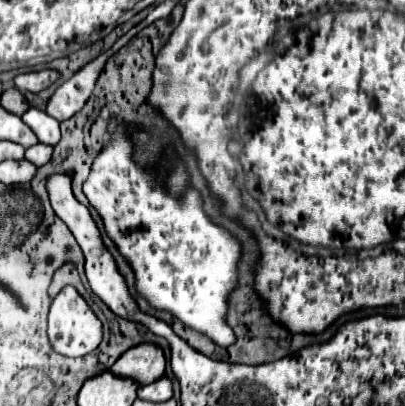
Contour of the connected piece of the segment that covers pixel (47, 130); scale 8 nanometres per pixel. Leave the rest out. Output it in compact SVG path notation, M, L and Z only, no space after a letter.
M28 108L22 114L22 120L32 128L32 132L38 136L38 140L42 144L54 146L60 142L60 124L46 112L42 112L38 108Z

